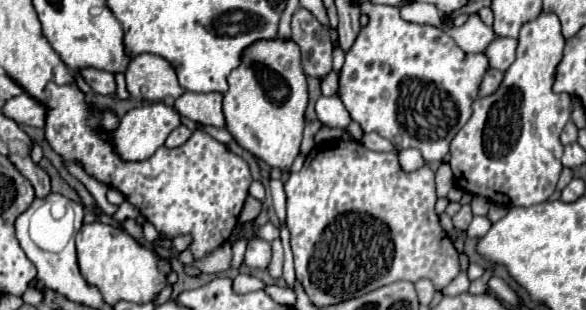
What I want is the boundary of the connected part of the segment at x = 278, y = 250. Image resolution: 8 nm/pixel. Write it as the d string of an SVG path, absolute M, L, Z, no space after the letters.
M281 238L273 240L271 246L273 246L273 260L269 264L269 274L277 280L277 278L281 278L281 272L283 272L283 246L281 246Z

